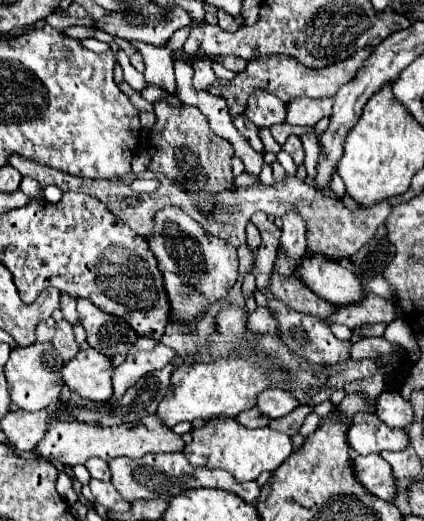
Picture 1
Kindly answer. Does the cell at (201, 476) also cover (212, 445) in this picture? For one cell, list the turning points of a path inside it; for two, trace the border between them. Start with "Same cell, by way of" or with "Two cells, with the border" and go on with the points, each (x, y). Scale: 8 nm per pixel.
Two cells, with the border (184, 452), (185, 457), (187, 457), (188, 462), (192, 466), (228, 471), (228, 474), (231, 474), (232, 478), (235, 478), (239, 483), (256, 481)

